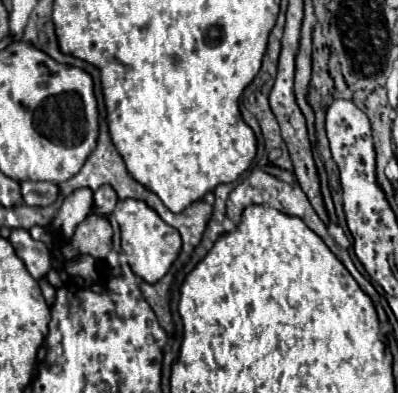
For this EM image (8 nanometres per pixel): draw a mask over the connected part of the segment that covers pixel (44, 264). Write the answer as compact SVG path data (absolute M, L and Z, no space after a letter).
M13 229L9 241L15 247L17 257L25 263L31 277L35 277L35 279L45 277L45 273L51 269L49 249L41 241L31 239L29 231L25 231L25 229Z

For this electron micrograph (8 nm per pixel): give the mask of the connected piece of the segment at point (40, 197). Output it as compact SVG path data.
M23 181L21 183L21 195L27 205L51 205L55 201L57 185L55 183L43 183L43 181Z

